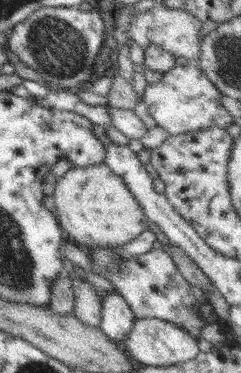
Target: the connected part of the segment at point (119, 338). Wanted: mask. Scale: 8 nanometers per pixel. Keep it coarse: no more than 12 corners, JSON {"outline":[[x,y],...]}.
{"outline":[[105,293],[99,329],[119,345],[135,314],[118,293]]}

